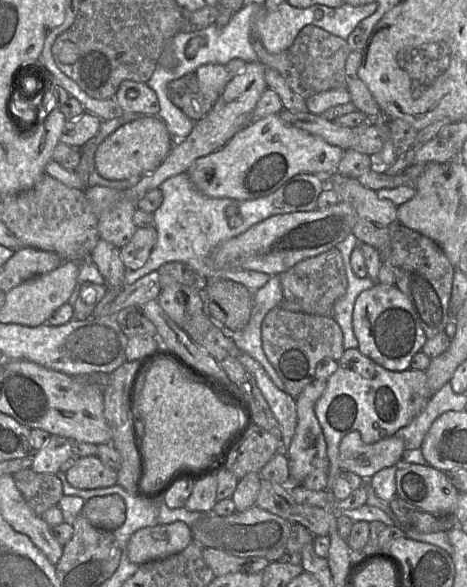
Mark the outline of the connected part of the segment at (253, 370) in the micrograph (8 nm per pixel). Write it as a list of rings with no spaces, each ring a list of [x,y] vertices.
[[[240,351],[238,359],[255,379],[257,386],[278,421],[282,431],[282,452],[287,453],[297,424],[295,399],[285,391],[280,390],[261,364],[249,354]]]

